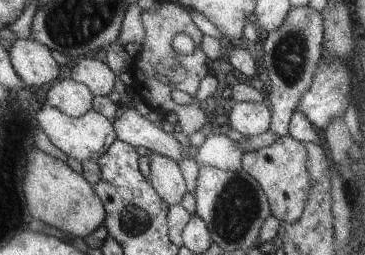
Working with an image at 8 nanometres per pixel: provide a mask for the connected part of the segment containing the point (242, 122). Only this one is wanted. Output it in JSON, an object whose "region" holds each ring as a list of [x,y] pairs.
{"region":[[[238,102],[229,114],[229,124],[233,130],[251,137],[265,132],[269,126],[271,114],[264,103]]]}

